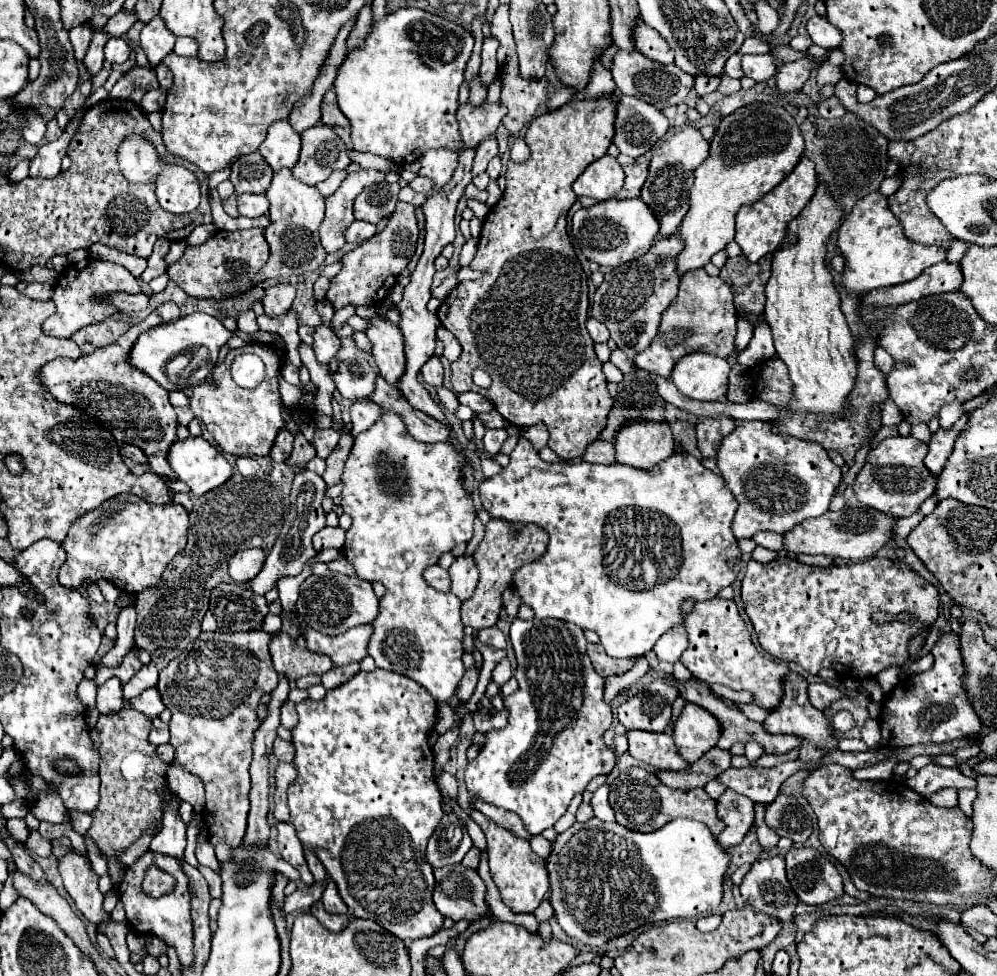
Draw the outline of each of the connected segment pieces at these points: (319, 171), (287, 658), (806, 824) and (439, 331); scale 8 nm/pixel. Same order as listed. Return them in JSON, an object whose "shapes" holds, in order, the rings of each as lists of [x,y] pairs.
{"shapes":[[[[316,124],[300,134],[302,152],[300,160],[292,168],[294,178],[308,186],[316,186],[326,180],[334,170],[344,170],[350,164],[346,144],[334,132],[334,128]]],[[[286,632],[270,634],[270,656],[278,674],[284,674],[288,680],[296,680],[308,674],[324,674],[332,668],[332,660],[324,654],[298,648],[296,640]]],[[[780,792],[772,804],[766,808],[766,826],[770,826],[778,836],[790,838],[794,844],[804,844],[812,834],[812,818],[806,810],[786,792]]],[[[438,326],[438,328],[436,328],[436,336],[438,336],[438,340],[444,344],[444,356],[450,358],[450,362],[454,362],[454,360],[460,356],[460,352],[462,352],[458,340],[456,340],[444,326]]]]}

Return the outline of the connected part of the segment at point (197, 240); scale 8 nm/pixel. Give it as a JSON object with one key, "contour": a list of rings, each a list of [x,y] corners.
{"contour":[[[206,224],[206,226],[194,228],[194,232],[186,238],[186,242],[188,242],[190,246],[200,246],[200,244],[204,244],[214,232],[216,232],[216,226],[214,226],[214,224]]]}

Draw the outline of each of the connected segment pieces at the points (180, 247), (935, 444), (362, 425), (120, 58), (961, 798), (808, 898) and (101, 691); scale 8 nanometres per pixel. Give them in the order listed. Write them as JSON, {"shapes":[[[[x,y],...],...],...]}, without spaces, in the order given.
{"shapes":[[[[184,240],[171,242],[169,252],[165,256],[165,262],[166,262],[167,268],[169,267],[169,265],[171,265],[172,263],[175,263],[182,257],[186,246],[187,244]]],[[[964,414],[964,416],[952,426],[952,430],[942,430],[942,428],[940,428],[940,430],[932,436],[932,440],[930,440],[930,444],[928,444],[928,454],[926,454],[926,458],[924,458],[924,466],[930,470],[930,474],[938,476],[938,474],[942,472],[946,458],[952,454],[954,440],[956,440],[958,432],[966,426],[966,422],[968,422],[968,416]]],[[[372,400],[352,402],[350,414],[352,414],[352,434],[356,436],[370,428],[380,418],[380,406],[376,406]]],[[[110,38],[104,46],[104,60],[110,64],[124,64],[130,56],[130,46],[124,38]]],[[[959,789],[958,790],[958,805],[960,809],[968,816],[970,819],[972,817],[972,804],[977,796],[976,789]]],[[[792,848],[786,854],[786,872],[800,902],[824,904],[844,894],[840,872],[814,848]]],[[[112,678],[98,688],[96,708],[100,710],[100,714],[114,714],[122,708],[122,700],[122,682],[118,678]]]]}

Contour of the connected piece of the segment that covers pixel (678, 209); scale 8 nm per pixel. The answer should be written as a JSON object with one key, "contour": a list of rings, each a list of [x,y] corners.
{"contour":[[[684,128],[676,132],[672,138],[664,140],[650,162],[648,180],[644,182],[640,198],[648,204],[648,208],[654,212],[654,216],[660,222],[660,232],[656,240],[664,240],[678,232],[680,222],[684,214],[688,212],[688,194],[694,182],[694,170],[708,158],[708,142],[702,138],[700,130],[696,128]]]}

